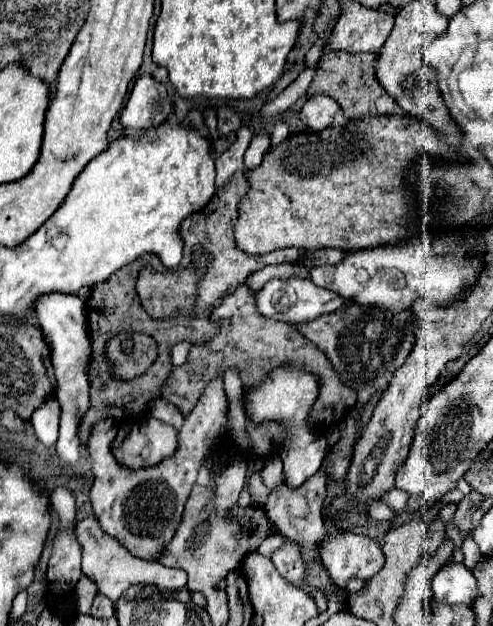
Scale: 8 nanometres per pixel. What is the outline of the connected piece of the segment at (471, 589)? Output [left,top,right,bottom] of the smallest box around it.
[433,565,477,607]

